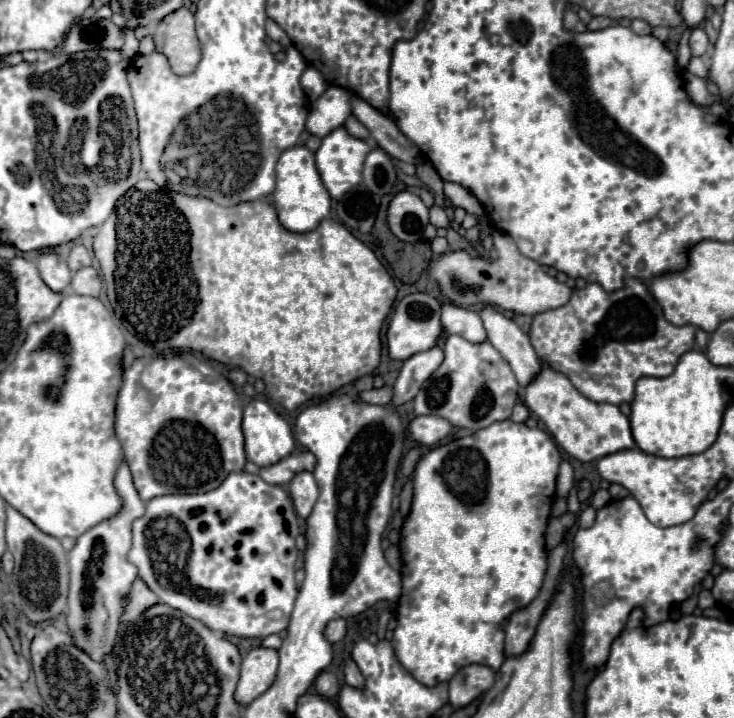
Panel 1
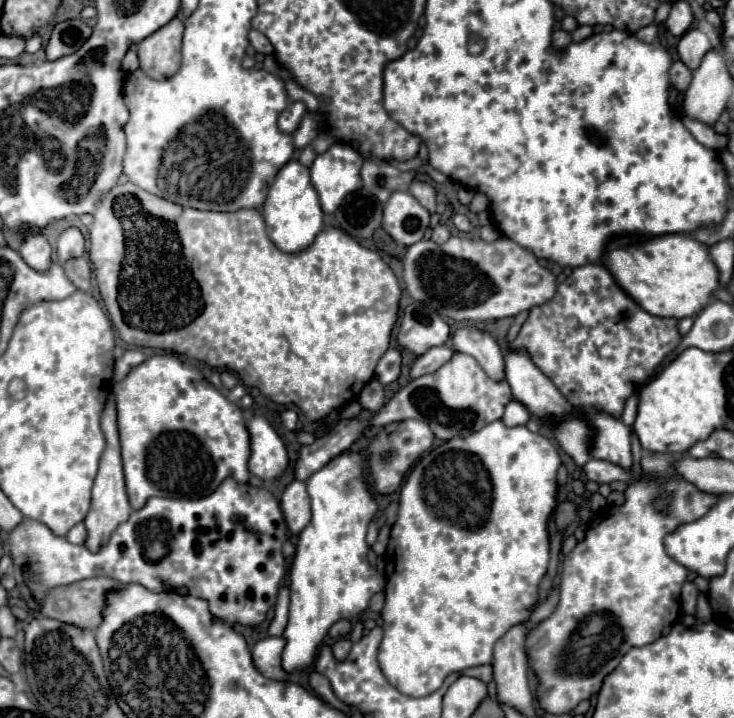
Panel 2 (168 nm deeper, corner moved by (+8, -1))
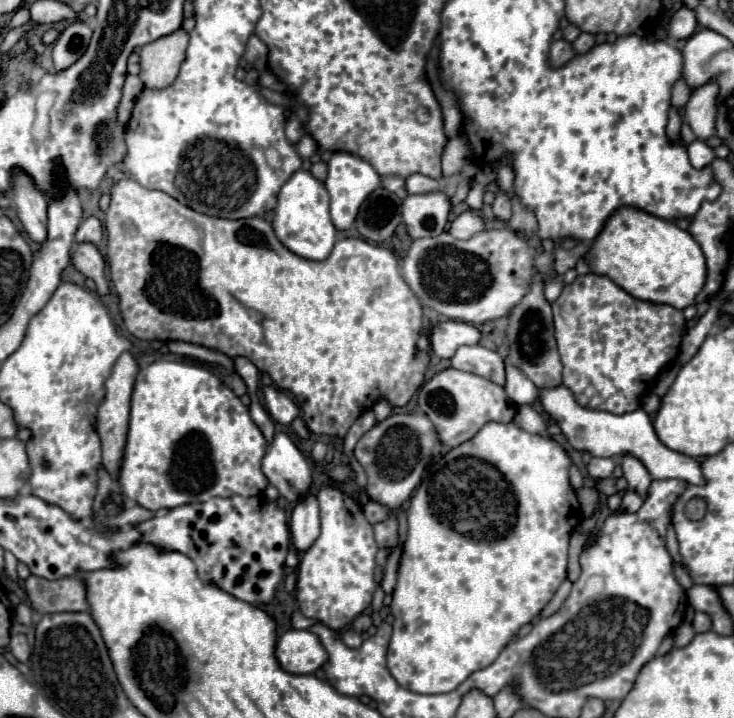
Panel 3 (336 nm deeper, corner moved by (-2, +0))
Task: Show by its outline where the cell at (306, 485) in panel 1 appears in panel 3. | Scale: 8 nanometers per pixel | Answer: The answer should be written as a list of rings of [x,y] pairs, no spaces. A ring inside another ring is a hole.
[[[306,494],[302,500],[298,500],[296,508],[292,510],[290,530],[292,542],[300,552],[310,548],[310,544],[318,538],[320,516],[318,516],[318,500],[314,494]]]

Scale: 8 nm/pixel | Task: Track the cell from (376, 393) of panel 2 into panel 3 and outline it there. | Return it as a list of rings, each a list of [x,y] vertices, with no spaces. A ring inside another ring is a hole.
[[[380,398],[380,400],[374,404],[374,408],[372,408],[372,410],[374,410],[374,414],[376,414],[376,420],[378,420],[378,422],[392,414],[392,406],[390,406],[390,402],[388,402],[388,400],[384,400],[384,398]]]

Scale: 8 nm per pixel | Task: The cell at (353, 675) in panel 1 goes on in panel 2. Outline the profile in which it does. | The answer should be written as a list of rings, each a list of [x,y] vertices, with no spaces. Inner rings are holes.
[[[340,639],[340,641],[336,641],[336,643],[332,645],[332,651],[334,651],[334,657],[342,661],[342,659],[344,659],[346,655],[348,655],[350,647],[352,647],[352,641],[350,641],[350,639]]]

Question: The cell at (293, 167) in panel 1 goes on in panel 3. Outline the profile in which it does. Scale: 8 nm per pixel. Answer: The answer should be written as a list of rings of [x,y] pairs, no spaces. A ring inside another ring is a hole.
[[[298,170],[290,176],[290,180],[282,186],[278,194],[278,206],[272,220],[274,232],[282,244],[292,250],[294,254],[308,258],[308,260],[324,260],[336,242],[336,228],[330,220],[328,212],[328,192],[326,186],[314,178],[308,170]]]

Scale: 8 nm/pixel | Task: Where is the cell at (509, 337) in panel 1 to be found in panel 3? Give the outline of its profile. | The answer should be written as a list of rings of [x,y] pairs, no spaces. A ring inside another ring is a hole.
[[[564,384],[554,386],[554,388],[538,388],[538,398],[540,398],[540,404],[546,410],[546,414],[560,426],[562,434],[568,436],[568,444],[574,450],[590,452],[592,456],[606,456],[606,458],[632,454],[648,468],[648,472],[656,480],[678,478],[678,480],[686,480],[688,484],[698,484],[698,486],[706,482],[702,476],[702,466],[696,458],[690,458],[686,454],[670,450],[658,440],[658,436],[652,428],[652,420],[644,410],[634,410],[634,412],[628,412],[622,416],[616,416],[610,412],[600,412],[600,410],[590,410],[590,408],[580,406],[576,402],[572,390],[566,388]]]

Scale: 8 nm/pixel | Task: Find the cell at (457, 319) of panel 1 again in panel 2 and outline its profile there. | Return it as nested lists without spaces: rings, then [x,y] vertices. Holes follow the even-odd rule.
[[[462,327],[452,335],[452,343],[460,353],[472,355],[494,381],[504,381],[504,355],[496,339],[476,327]]]

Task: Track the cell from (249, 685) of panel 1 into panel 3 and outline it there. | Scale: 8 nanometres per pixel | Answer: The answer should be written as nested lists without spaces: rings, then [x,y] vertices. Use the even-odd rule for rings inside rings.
[[[288,630],[278,638],[274,654],[290,674],[314,674],[326,662],[326,650],[310,630]]]

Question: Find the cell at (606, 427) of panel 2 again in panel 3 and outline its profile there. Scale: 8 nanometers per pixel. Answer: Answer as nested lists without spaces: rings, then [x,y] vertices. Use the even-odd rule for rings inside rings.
[[[630,454],[620,456],[620,466],[622,466],[624,478],[628,480],[630,490],[636,490],[640,496],[646,496],[646,488],[652,482],[652,476],[648,474],[646,466],[638,458],[634,458]]]

